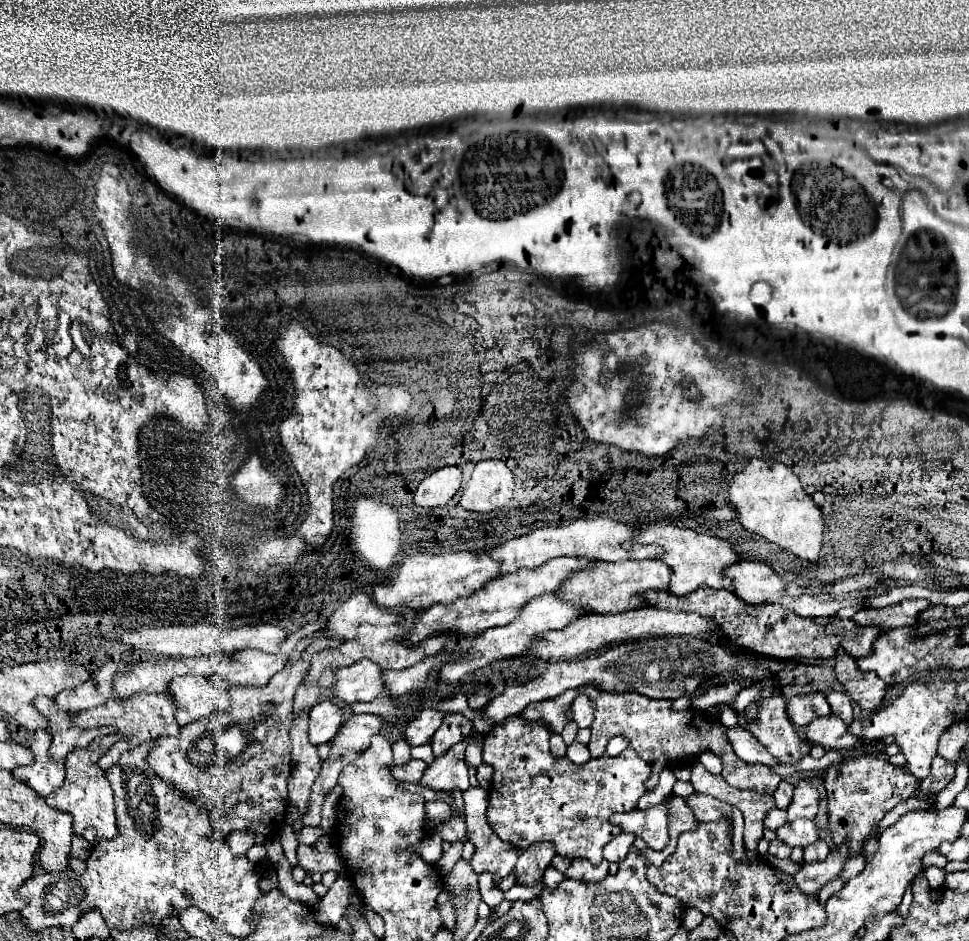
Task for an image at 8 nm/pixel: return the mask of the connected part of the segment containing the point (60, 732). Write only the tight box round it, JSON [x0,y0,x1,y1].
[36,697,84,759]

